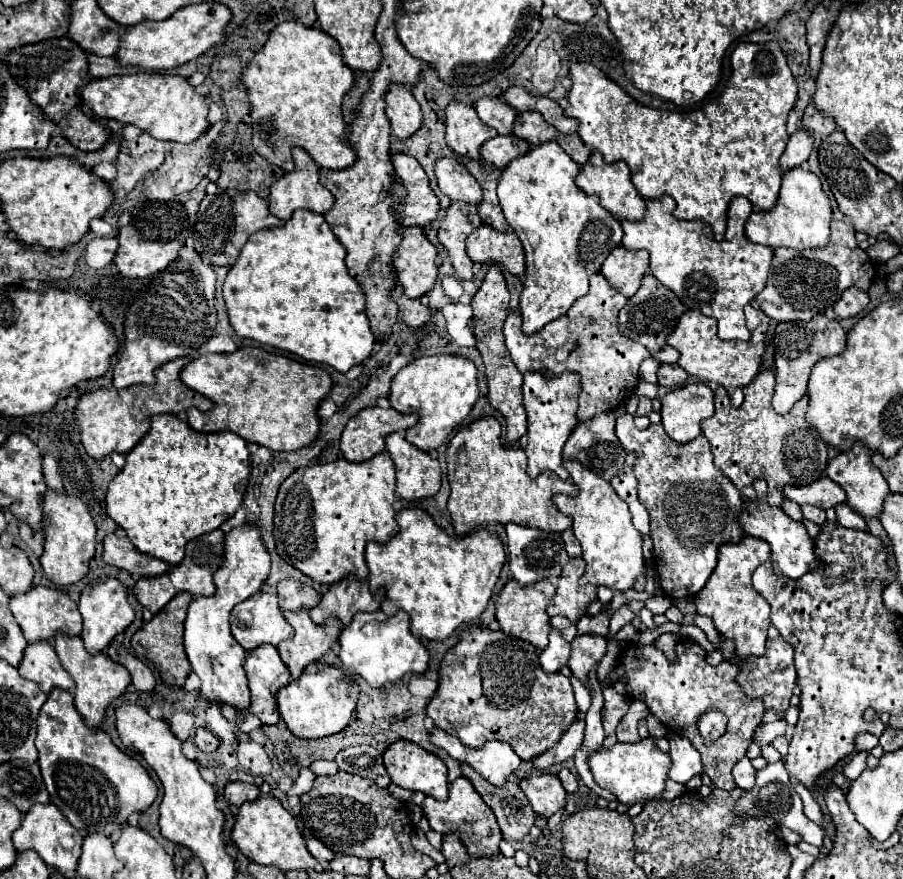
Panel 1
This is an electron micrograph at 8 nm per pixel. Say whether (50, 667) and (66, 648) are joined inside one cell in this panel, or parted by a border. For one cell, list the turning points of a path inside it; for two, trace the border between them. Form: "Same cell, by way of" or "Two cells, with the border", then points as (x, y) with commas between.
Two cells, with the border (53, 642), (55, 651), (57, 652), (59, 661), (61, 662), (63, 669), (65, 669), (65, 671), (69, 673), (69, 675), (73, 678), (73, 693)

